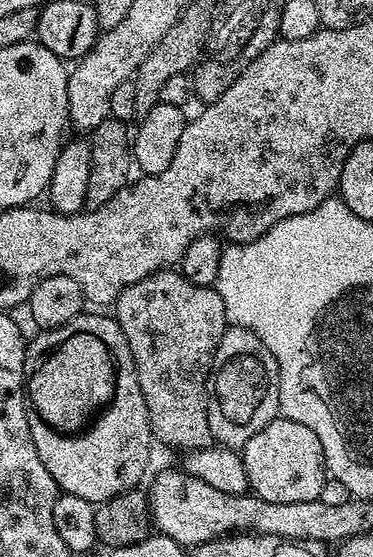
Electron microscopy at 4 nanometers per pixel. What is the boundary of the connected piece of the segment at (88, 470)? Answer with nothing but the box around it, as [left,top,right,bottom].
[27,311,155,503]

